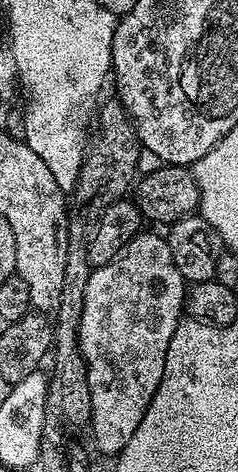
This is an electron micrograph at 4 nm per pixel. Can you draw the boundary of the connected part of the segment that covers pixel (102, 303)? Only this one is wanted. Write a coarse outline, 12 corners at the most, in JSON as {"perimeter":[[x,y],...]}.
{"perimeter":[[160,234],[87,280],[78,344],[91,431],[135,436],[187,281]]}

